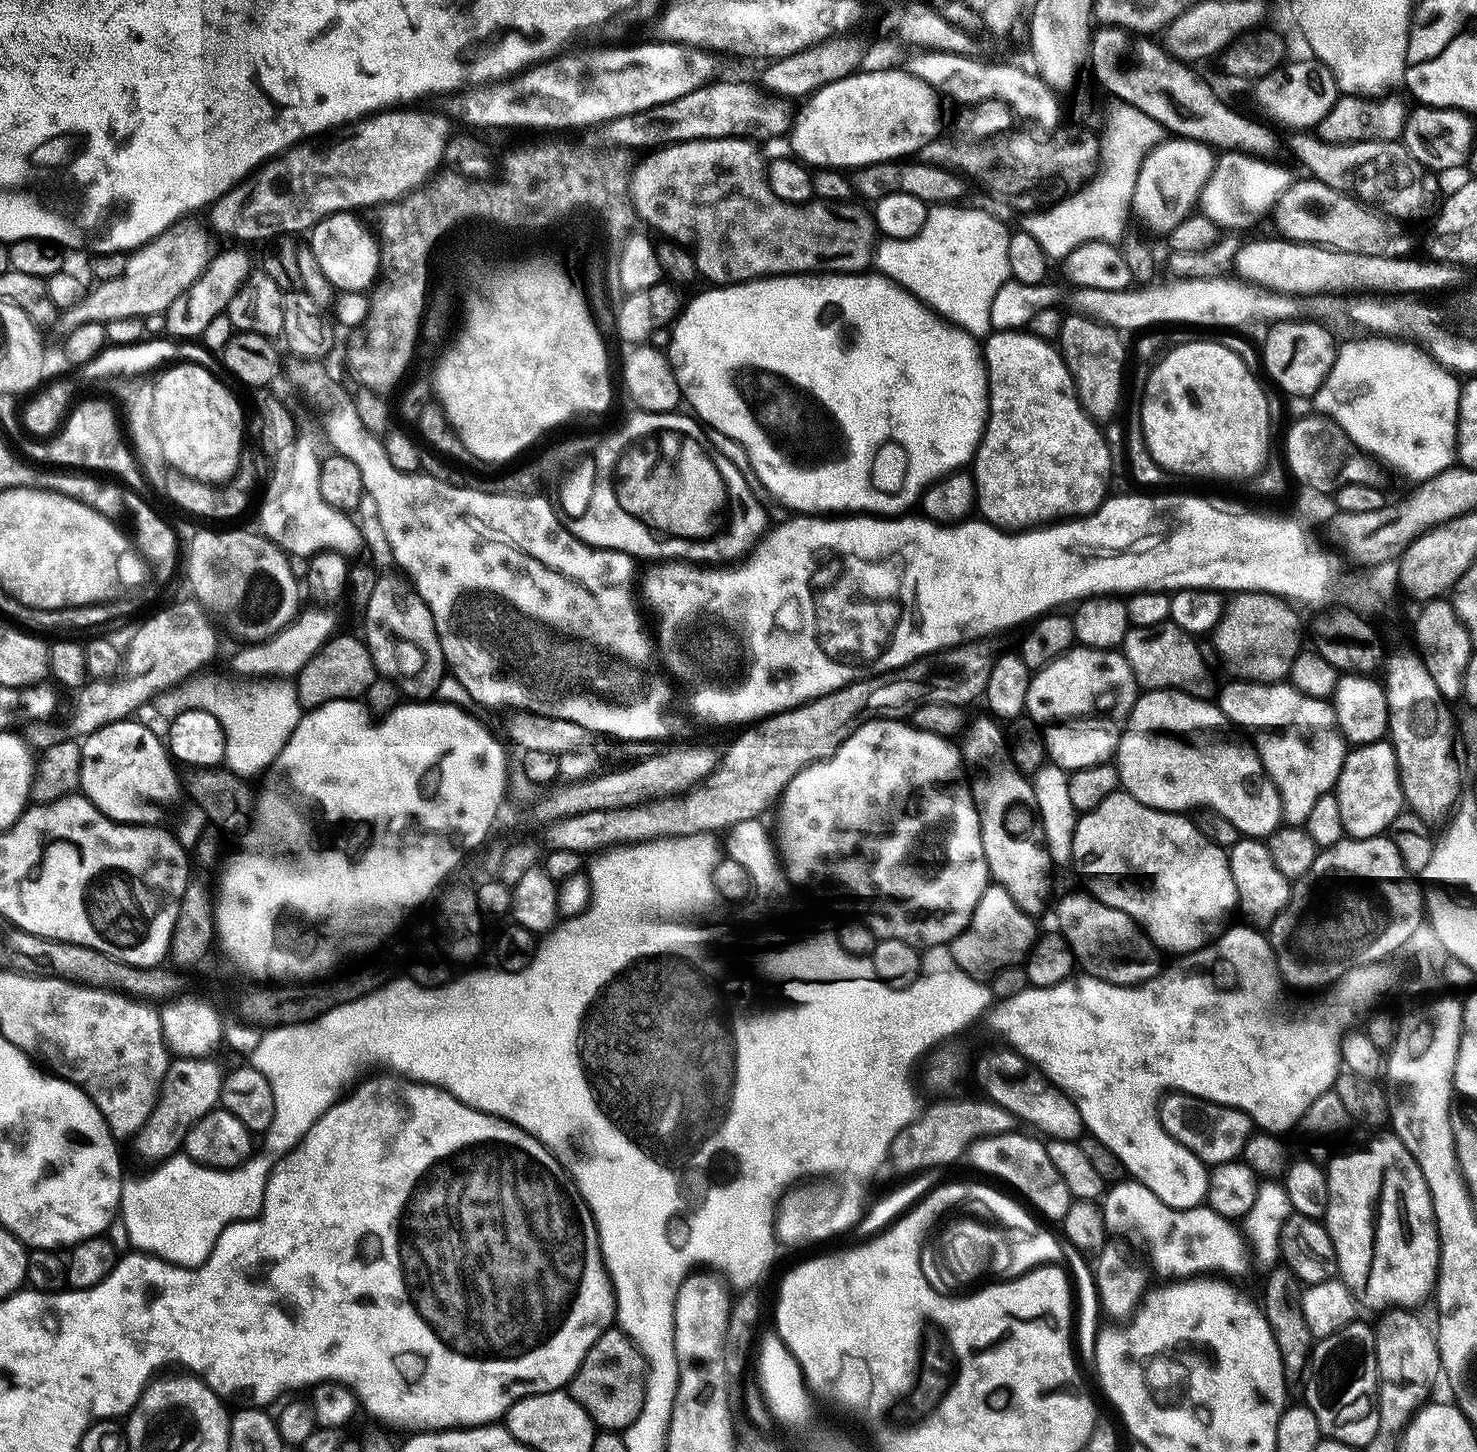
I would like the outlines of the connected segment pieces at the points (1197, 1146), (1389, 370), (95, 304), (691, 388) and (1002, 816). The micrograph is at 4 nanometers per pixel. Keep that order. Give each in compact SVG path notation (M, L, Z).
M1175 1090L1169 1091L1159 1101L1158 1115L1164 1132L1182 1146L1186 1146L1186 1150L1194 1153L1205 1166L1241 1159L1246 1142L1254 1131L1252 1119L1242 1110L1200 1100L1196 1096Z
M1373 341L1339 345L1334 366L1315 394L1315 411L1329 416L1359 451L1375 458L1381 465L1384 463L1397 468L1413 482L1434 479L1436 475L1451 469L1457 459L1456 423L1461 381L1456 381L1459 379L1447 369L1440 368L1431 357L1411 345Z
M169 230L156 236L148 244L135 249L125 259L124 271L115 278L104 278L96 289L85 291L77 304L63 309L58 316L61 333L73 332L83 324L109 324L114 318L138 316L149 318L167 313L169 306L204 273L210 251L204 244L195 244L188 236L175 236Z
M865 270L859 274L801 274L799 276L765 276L763 280L747 280L745 284L725 284L712 286L701 296L696 296L692 301L683 305L682 311L677 315L671 325L672 341L666 347L666 355L672 365L674 378L680 387L683 403L693 408L695 419L703 422L713 433L721 432L723 439L733 439L745 451L748 456L750 472L761 480L762 486L772 496L773 501L783 505L785 509L796 514L875 514L881 518L892 518L897 514L909 511L911 504L915 505L921 495L933 482L941 480L949 472L963 469L976 454L976 447L980 445L980 436L984 432L984 423L988 420L988 375L984 370L984 358L981 345L977 337L961 331L960 328L949 324L946 320L937 316L931 308L921 304L916 297L911 296L905 288L888 279L886 276L877 274L872 270Z
M983 715L974 717L969 724L967 721L958 749L966 769L972 805L978 810L988 874L1008 891L1027 916L1036 918L1048 900L1048 870L1052 868L1052 861L1047 847L1039 839L1024 836L1034 828L1034 816L1020 805L1020 800L1032 800L1032 781L1013 762L1005 729L991 715Z

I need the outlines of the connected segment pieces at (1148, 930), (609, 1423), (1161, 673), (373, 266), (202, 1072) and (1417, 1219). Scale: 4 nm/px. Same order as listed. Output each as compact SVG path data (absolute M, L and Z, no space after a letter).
M1118 790L1094 806L1094 810L1083 813L1074 830L1071 867L1088 883L1087 891L1106 906L1122 910L1165 953L1197 952L1220 935L1224 919L1238 908L1227 851L1206 839L1186 817L1151 808L1128 792Z
M613 1326L592 1343L572 1376L570 1394L584 1407L597 1429L623 1433L638 1418L646 1398L648 1363L639 1346Z
M1165 622L1149 628L1129 627L1122 651L1141 689L1178 690L1207 700L1217 695L1218 684L1212 681L1213 669L1204 660L1204 648L1196 644L1197 637L1183 632L1177 624Z
M335 212L332 216L322 218L310 229L310 247L322 274L330 281L333 289L340 292L367 293L368 287L382 272L382 244L372 237L372 232L359 220L359 215L351 212Z
M199 1056L176 1058L169 1063L154 1110L134 1137L137 1150L146 1159L152 1160L151 1162L163 1162L169 1156L177 1155L183 1149L190 1126L194 1126L194 1122L201 1120L207 1112L213 1111L219 1105L226 1072L214 1061L215 1059L207 1056Z
M1376 1134L1369 1144L1364 1144L1361 1148L1356 1148L1353 1152L1340 1152L1333 1158L1329 1164L1326 1164L1326 1175L1328 1177L1328 1209L1326 1214L1322 1218L1322 1223L1327 1228L1330 1234L1330 1242L1334 1242L1334 1250L1336 1251L1336 1267L1338 1269L1339 1279L1344 1281L1344 1285L1352 1292L1352 1297L1356 1300L1357 1305L1363 1306L1364 1304L1368 1308L1376 1308L1375 1310L1387 1310L1389 1308L1407 1308L1409 1310L1415 1309L1415 1304L1420 1304L1424 1299L1433 1295L1436 1281L1438 1279L1438 1273L1440 1271L1440 1239L1436 1233L1436 1219L1434 1218L1434 1206L1432 1205L1432 1199L1430 1198L1430 1190L1426 1186L1426 1178L1422 1178L1422 1170L1418 1166L1418 1162L1414 1162L1414 1158L1410 1154L1410 1150L1406 1150L1404 1143L1395 1136L1395 1134L1387 1134L1388 1136L1380 1136L1384 1134Z

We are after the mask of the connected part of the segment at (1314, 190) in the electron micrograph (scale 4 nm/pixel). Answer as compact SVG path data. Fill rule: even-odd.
M1303 178L1304 180L1297 179L1293 183L1289 193L1284 199L1278 204L1274 210L1274 221L1276 220L1276 228L1285 239L1294 240L1297 244L1323 244L1326 248L1337 248L1340 252L1349 252L1350 254L1370 254L1374 258L1398 258L1398 257L1407 257L1408 252L1412 248L1412 236L1407 232L1405 225L1401 221L1377 210L1375 207L1369 206L1355 198L1353 198L1347 192L1339 192L1334 190L1330 186L1326 186L1322 182L1313 180L1311 178Z

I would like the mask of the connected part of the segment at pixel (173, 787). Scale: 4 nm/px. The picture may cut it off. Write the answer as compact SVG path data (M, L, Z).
M127 718L120 721L115 721L112 724L106 724L102 726L101 729L97 730L85 737L80 744L80 786L79 791L83 795L87 796L88 801L92 803L95 808L97 808L103 816L110 817L111 820L116 821L118 824L135 824L137 826L156 826L161 823L160 819L168 812L168 803L179 794L180 790L182 792L182 782L180 786L180 780L176 777L176 772L174 769L174 761L166 747L165 741L160 740L147 728L144 724L139 724L136 718Z

